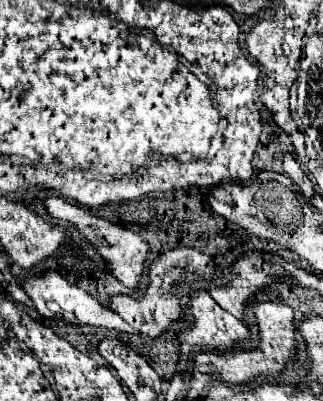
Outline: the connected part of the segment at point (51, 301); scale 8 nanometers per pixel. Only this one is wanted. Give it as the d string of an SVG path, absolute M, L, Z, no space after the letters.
M48 271L42 277L26 279L26 281L22 281L22 287L26 289L26 293L30 293L30 299L34 301L36 311L42 317L48 317L48 319L64 319L64 321L74 323L74 325L80 323L80 325L104 327L104 329L122 331L122 333L136 333L130 325L126 325L126 321L116 311L112 311L110 307L104 307L100 301L96 301L94 297L90 297L84 289L80 289L76 285L70 285L60 273Z

